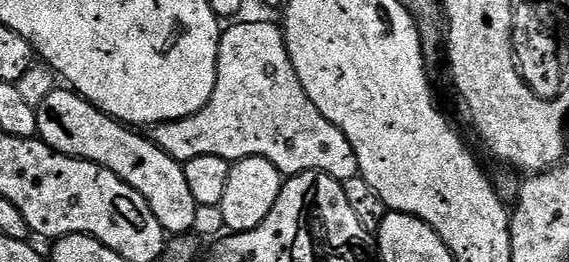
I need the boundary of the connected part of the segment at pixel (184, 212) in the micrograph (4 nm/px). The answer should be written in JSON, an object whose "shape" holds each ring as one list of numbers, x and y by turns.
{"shape":[[57,87,56,91,42,102,36,109,38,118,39,139,51,146,55,152,61,152,67,156,73,156,79,160,89,160,98,166,108,168,118,178,122,178,131,188,138,190,142,198,150,206,154,218,163,226,165,233,168,234,188,234,193,231,196,224,196,212,198,205,194,194,190,194,190,185,186,182,186,174,181,161,170,158,158,145,147,135,139,136,139,131,125,126,112,116,107,116,102,110,98,110,92,103,77,92,69,90,67,87]]}

